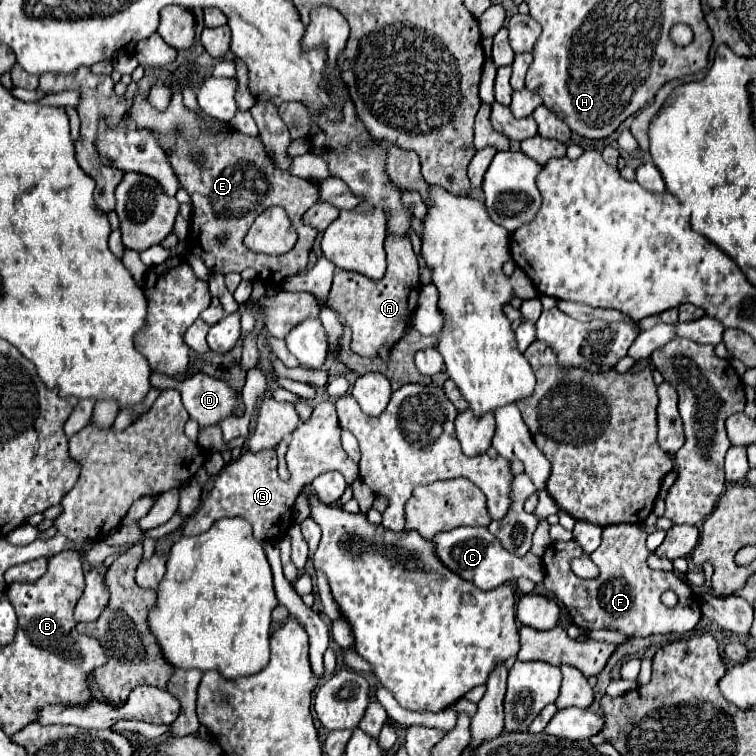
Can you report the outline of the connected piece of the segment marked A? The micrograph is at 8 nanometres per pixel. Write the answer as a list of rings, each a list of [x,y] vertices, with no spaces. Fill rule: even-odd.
[[[389,233],[385,239],[385,253],[387,253],[387,271],[383,279],[375,281],[359,273],[337,269],[329,295],[329,307],[337,313],[337,317],[343,317],[353,331],[351,341],[353,353],[365,357],[377,357],[381,343],[395,345],[405,335],[421,291],[419,265],[411,249],[411,241],[407,241],[407,237],[403,235]]]

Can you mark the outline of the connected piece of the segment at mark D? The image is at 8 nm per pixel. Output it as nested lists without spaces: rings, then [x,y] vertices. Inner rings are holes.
[[[151,373],[149,379],[151,387],[155,389],[175,387],[183,397],[185,409],[189,411],[191,419],[199,423],[199,427],[209,427],[223,421],[233,413],[237,403],[235,391],[225,381],[203,373],[187,377],[185,381],[175,381],[159,373]]]

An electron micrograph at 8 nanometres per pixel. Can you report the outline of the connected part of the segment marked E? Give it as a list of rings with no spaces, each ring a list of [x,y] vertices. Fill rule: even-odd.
[[[203,121],[199,123],[199,129],[201,135],[195,141],[187,141],[179,133],[177,143],[169,155],[181,187],[191,195],[193,201],[193,217],[187,237],[189,251],[201,257],[211,273],[227,275],[253,267],[257,277],[273,287],[281,285],[287,277],[301,273],[307,267],[309,253],[317,237],[317,229],[303,223],[303,213],[319,201],[319,183],[293,177],[275,167],[275,163],[265,155],[259,137],[247,137],[237,131],[213,131]],[[197,151],[203,151],[201,165],[191,159],[191,155]],[[273,205],[279,205],[287,211],[299,233],[295,247],[281,257],[255,253],[243,243],[243,237],[247,235],[247,229],[255,217]],[[219,233],[227,233],[225,243],[217,243]]]

